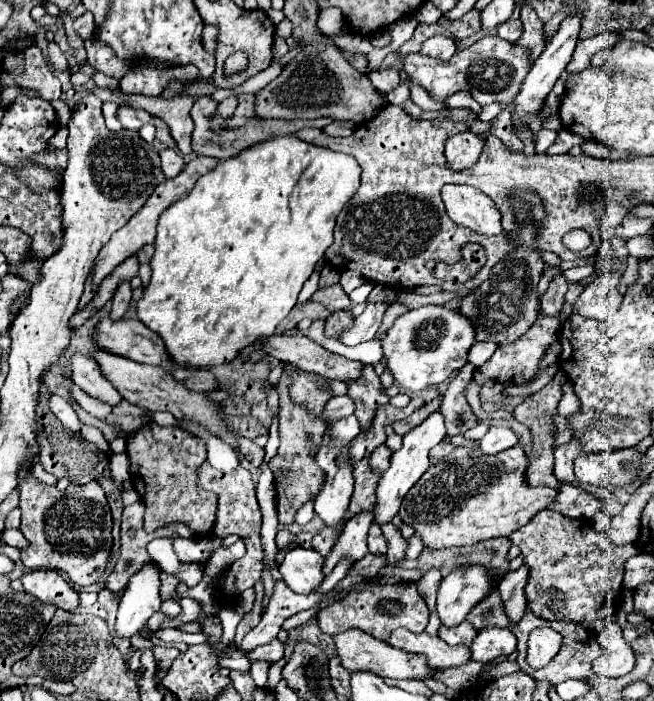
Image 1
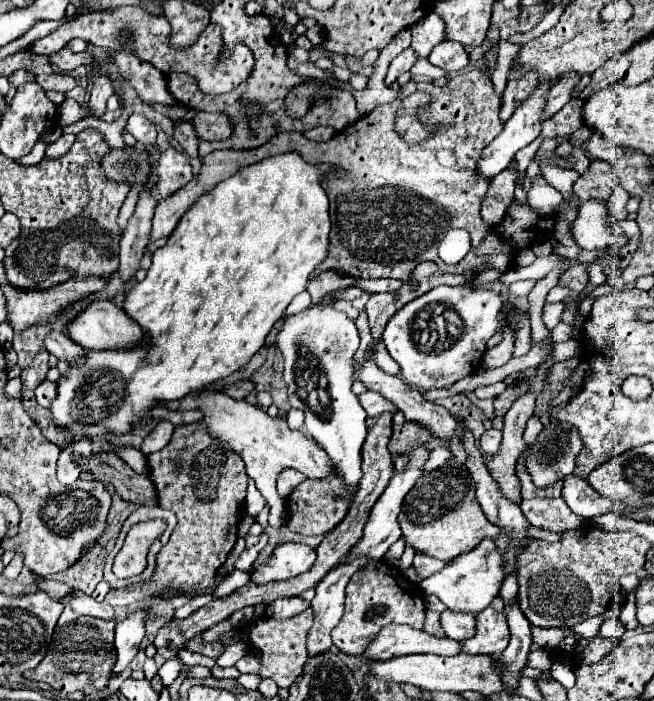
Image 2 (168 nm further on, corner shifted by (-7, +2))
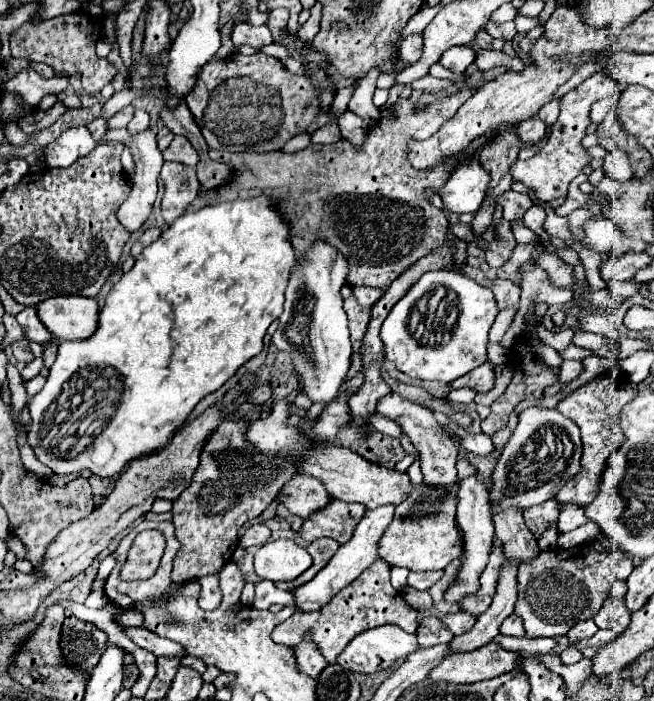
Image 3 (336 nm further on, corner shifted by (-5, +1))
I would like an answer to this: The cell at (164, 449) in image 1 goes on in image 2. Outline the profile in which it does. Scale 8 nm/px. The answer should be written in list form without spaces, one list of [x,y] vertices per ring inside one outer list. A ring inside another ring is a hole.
[[[201,424],[175,426],[169,444],[147,456],[147,468],[157,490],[159,506],[177,516],[177,526],[157,554],[153,578],[149,582],[111,588],[105,596],[109,606],[137,606],[139,600],[159,598],[161,590],[179,590],[179,596],[193,600],[197,594],[215,586],[215,572],[223,566],[237,542],[237,514],[245,502],[247,472],[243,460],[229,444],[209,438]]]

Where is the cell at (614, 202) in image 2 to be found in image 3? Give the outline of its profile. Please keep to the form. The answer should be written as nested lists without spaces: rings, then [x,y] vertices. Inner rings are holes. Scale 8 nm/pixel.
[[[613,149],[605,157],[605,171],[615,181],[629,181],[633,175],[629,155],[623,149]]]

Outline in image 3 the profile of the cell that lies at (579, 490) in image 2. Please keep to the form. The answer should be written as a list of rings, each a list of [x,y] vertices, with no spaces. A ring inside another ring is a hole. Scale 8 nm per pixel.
[[[577,505],[563,507],[561,515],[559,515],[559,523],[557,523],[559,535],[567,533],[567,531],[573,531],[573,529],[585,525],[585,523],[587,523],[587,517],[585,517],[585,513],[583,513],[581,507],[577,507]]]

